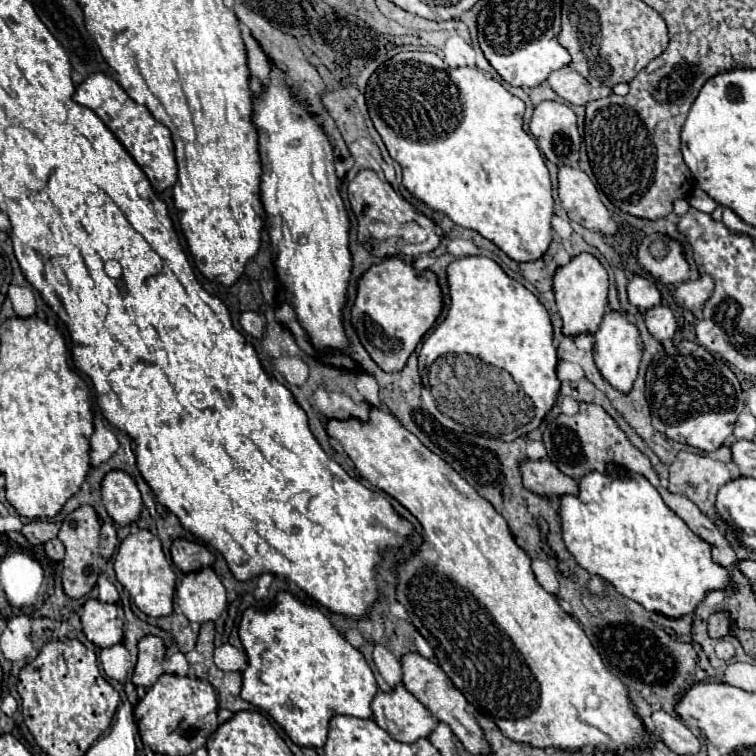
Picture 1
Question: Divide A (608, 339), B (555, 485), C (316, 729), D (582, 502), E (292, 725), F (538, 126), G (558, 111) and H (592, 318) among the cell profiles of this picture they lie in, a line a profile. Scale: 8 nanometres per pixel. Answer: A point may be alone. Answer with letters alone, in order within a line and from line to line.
A
B
C E
D
F G
H

